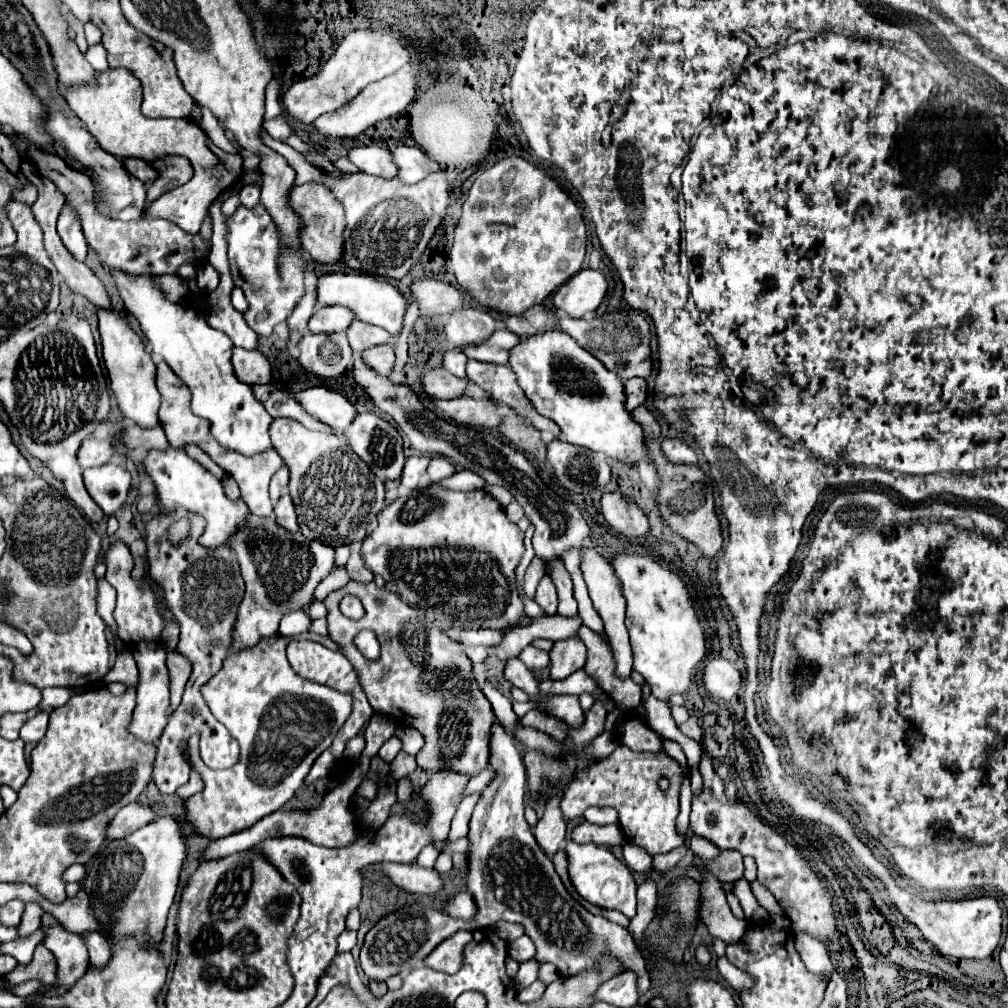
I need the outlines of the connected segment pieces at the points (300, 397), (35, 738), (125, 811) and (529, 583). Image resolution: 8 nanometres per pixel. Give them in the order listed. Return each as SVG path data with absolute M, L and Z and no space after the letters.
M311 386L305 390L299 390L295 394L295 400L307 410L311 416L321 420L323 424L343 430L353 422L353 416L357 414L353 404L339 392L333 392L325 386Z
M45 710L45 712L37 712L31 720L27 720L25 722L25 726L21 728L21 740L25 742L25 744L35 744L35 742L39 742L43 736L45 736L45 732L47 732L47 722L49 722L49 710Z
M135 802L127 804L109 822L109 826L105 830L107 840L115 840L115 838L121 838L121 836L127 836L127 834L139 830L141 826L145 826L147 822L151 822L153 818L155 818L155 814L151 812L149 806L139 806Z
M533 560L533 562L529 564L529 568L527 568L527 572L525 572L525 582L523 582L525 594L527 594L529 598L533 598L535 588L537 588L537 584L539 584L539 580L541 580L543 576L545 576L545 562L543 562L543 560Z

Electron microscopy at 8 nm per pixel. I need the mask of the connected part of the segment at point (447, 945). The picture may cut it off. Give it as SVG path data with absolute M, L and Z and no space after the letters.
M457 931L449 937L449 940L443 940L443 944L439 944L429 954L429 960L425 960L425 964L433 970L439 970L439 972L447 972L447 974L457 972L457 968L461 966L463 960L463 948L470 941L471 932Z

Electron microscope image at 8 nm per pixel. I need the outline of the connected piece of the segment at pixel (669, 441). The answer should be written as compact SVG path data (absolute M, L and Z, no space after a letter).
M665 438L661 450L665 458L673 464L697 464L695 452L681 438Z

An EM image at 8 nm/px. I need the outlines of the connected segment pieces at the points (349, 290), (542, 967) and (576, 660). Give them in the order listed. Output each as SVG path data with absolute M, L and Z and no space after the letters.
M343 272L321 274L317 278L315 292L317 292L317 308L339 304L349 308L357 316L357 320L381 326L391 334L397 334L403 328L403 314L407 308L405 298L395 290L393 284L381 282L371 274L343 274Z
M539 964L539 972L537 972L537 978L541 982L553 982L557 980L557 968L553 968L553 964Z
M573 636L567 640L553 642L549 656L551 656L551 678L561 680L585 666L587 648L579 640L579 636Z

